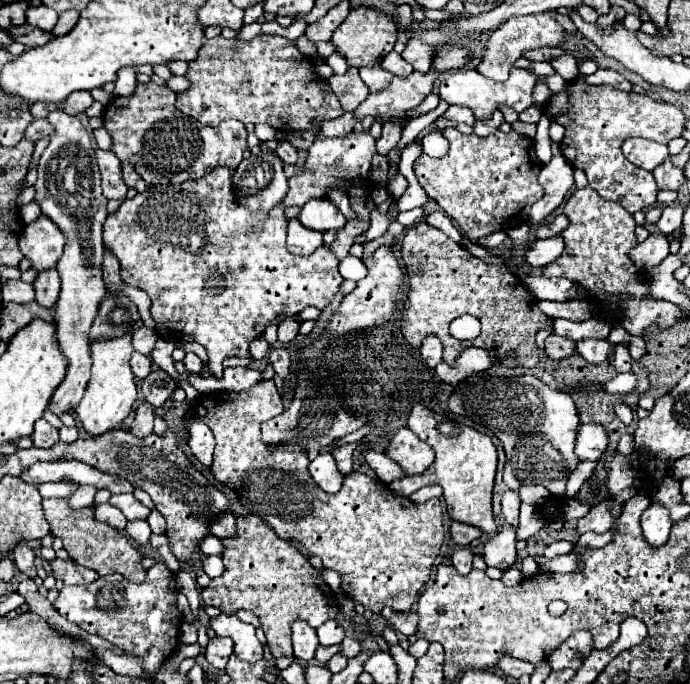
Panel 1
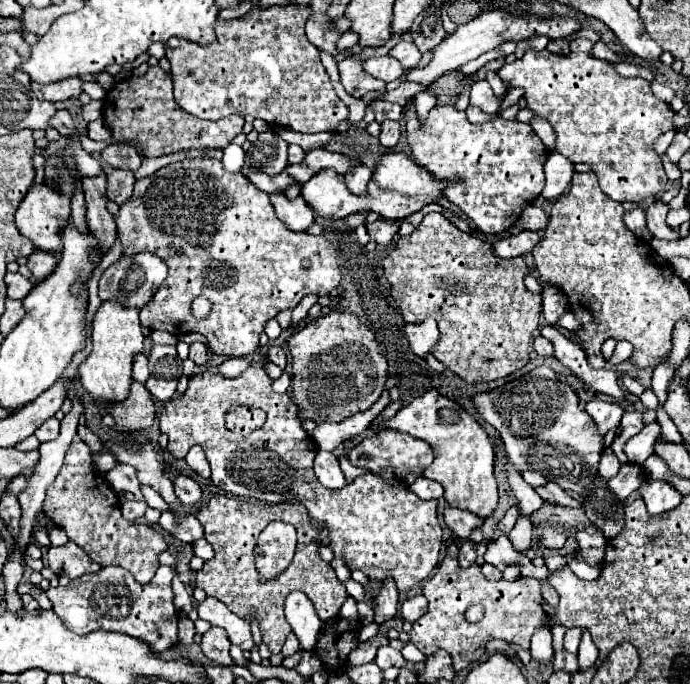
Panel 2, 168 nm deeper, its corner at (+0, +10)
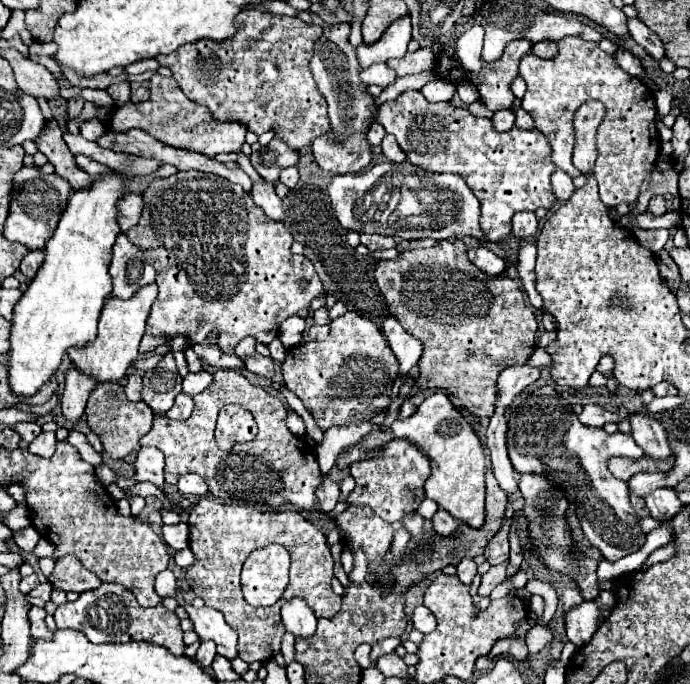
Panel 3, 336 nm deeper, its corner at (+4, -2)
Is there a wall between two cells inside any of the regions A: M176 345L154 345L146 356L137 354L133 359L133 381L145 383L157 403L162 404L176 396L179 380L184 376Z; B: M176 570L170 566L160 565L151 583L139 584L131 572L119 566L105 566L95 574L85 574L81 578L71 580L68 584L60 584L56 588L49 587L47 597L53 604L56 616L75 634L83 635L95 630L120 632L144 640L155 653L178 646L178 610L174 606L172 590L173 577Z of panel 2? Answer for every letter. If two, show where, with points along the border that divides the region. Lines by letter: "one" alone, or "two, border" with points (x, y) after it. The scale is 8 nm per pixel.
A: two, border (148, 356), (147, 367), (149, 374), (146, 382)
B: one

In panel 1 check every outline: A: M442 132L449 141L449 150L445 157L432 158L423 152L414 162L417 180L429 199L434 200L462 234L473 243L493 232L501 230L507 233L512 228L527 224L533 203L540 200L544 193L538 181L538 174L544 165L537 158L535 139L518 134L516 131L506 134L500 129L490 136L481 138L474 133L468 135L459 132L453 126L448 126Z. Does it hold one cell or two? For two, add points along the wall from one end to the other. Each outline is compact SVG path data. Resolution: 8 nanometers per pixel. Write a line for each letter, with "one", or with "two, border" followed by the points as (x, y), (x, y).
A: one

